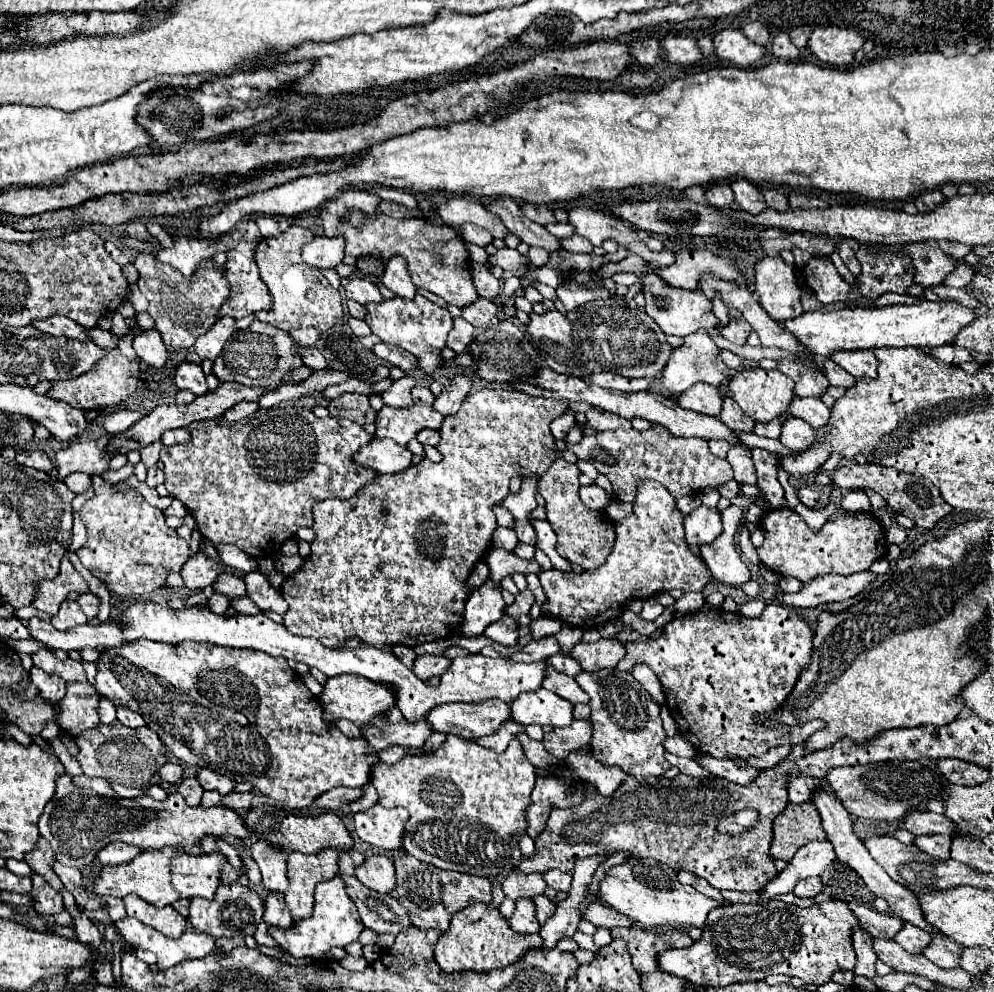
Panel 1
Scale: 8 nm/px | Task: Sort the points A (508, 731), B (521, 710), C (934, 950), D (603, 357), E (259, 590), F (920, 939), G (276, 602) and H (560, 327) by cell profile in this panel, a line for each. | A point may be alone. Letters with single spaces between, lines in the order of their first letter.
A
B
C
D H
E G
F

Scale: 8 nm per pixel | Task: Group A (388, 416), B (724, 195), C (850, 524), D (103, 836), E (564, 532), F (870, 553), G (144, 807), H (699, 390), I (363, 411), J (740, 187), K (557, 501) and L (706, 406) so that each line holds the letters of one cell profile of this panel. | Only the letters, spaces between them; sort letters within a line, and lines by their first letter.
A
B
C F
D G
E K
H L
I
J

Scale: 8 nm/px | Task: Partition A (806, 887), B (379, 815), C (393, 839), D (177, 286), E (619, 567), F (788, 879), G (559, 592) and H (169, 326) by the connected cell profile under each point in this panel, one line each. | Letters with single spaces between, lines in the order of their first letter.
A
B C
D H
E G
F

